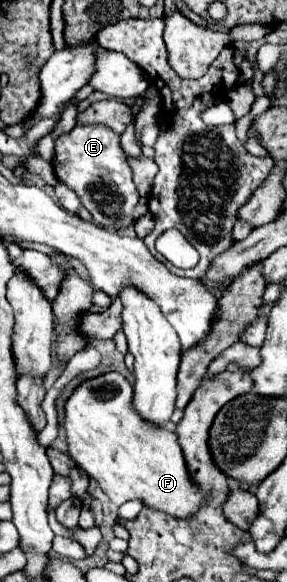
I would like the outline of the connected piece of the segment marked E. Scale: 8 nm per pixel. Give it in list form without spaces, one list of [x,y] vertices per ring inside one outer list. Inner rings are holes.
[[[76,124],[68,134],[56,142],[56,156],[52,160],[54,174],[60,182],[72,188],[102,228],[132,226],[132,210],[138,204],[138,190],[132,182],[132,170],[120,148],[120,136],[104,124]]]

